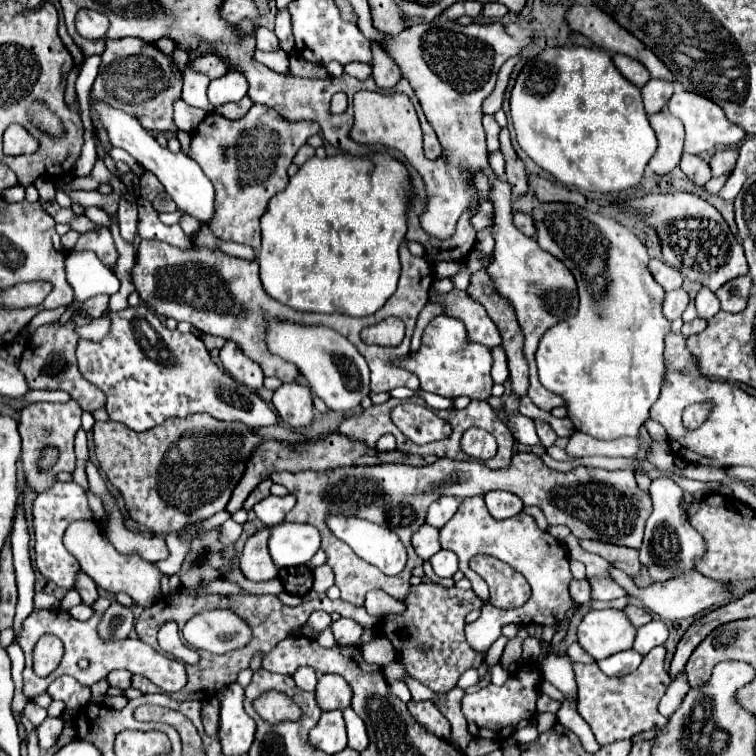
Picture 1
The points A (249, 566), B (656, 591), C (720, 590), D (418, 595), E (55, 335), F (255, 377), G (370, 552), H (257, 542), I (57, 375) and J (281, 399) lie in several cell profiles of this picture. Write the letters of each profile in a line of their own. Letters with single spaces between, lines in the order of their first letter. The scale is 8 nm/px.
A H
B C
D
E I
F
G
J

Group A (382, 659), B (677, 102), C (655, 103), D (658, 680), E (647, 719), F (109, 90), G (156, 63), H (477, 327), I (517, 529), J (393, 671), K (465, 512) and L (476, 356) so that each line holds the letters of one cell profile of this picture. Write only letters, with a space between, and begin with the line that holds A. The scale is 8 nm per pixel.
A
B
C
D E
F G
H
I K
J
L

